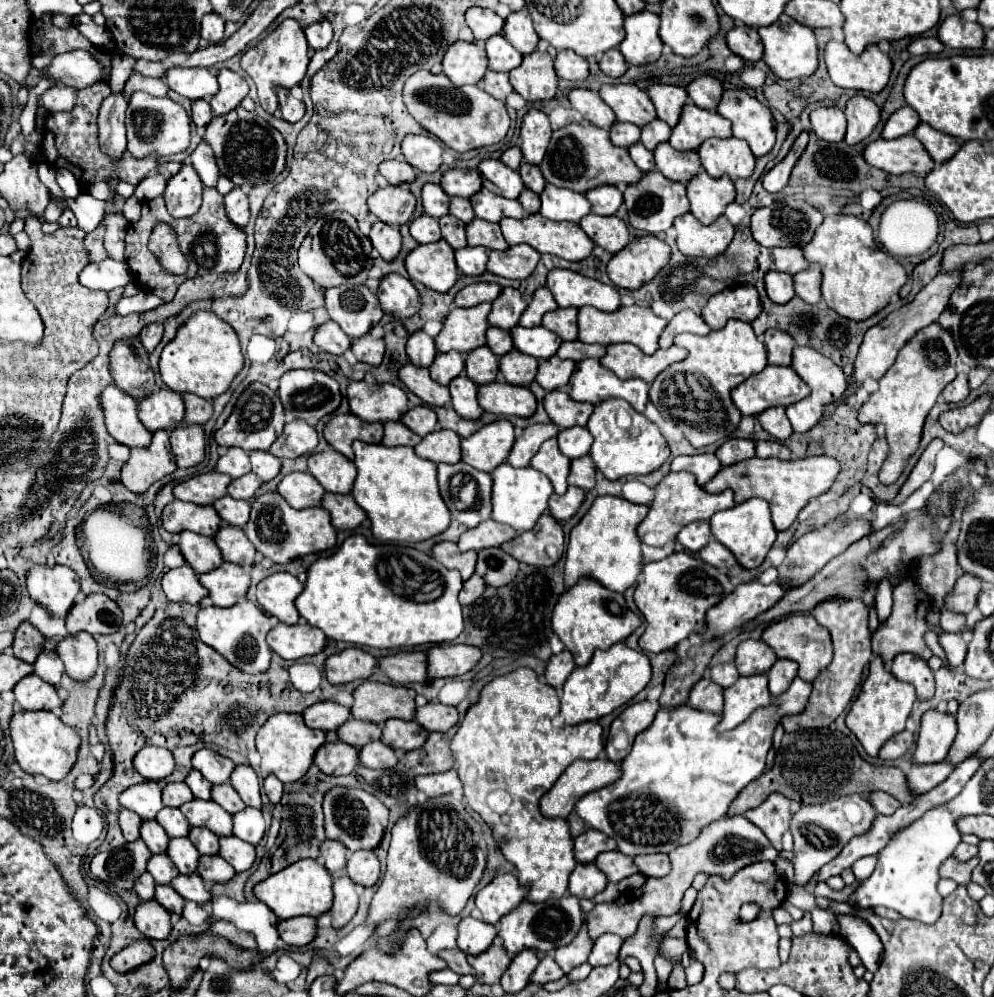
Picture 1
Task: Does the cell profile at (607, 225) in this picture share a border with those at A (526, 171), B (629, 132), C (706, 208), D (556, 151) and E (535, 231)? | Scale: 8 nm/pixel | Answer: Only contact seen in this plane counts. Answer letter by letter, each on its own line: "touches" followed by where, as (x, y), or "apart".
A: apart
B: apart
C: apart
D: apart
E: touches (587, 234)

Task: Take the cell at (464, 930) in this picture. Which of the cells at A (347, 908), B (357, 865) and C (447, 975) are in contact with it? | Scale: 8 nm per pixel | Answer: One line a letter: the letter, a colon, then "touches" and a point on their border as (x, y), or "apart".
A: apart
B: apart
C: apart

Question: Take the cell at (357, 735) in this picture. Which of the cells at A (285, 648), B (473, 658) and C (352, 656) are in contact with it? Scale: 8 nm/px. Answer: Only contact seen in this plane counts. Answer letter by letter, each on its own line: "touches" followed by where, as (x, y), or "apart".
A: apart
B: apart
C: apart

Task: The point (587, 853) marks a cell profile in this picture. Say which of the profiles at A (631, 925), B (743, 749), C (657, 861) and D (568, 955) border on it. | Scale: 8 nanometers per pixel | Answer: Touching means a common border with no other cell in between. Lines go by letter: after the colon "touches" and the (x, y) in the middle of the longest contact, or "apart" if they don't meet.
A: apart
B: touches (606, 835)
C: apart
D: apart

